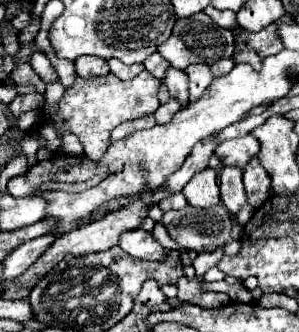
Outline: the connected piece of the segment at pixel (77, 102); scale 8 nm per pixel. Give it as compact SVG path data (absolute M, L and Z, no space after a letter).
M141 71L135 79L129 79L129 81L121 81L111 73L101 77L89 77L89 79L83 79L77 75L75 83L65 89L57 107L51 111L43 111L41 125L51 125L59 141L63 141L61 131L73 133L83 145L83 155L89 157L91 161L99 161L109 147L109 135L115 127L124 121L147 117L157 111L159 85L161 81L151 77L147 71Z

